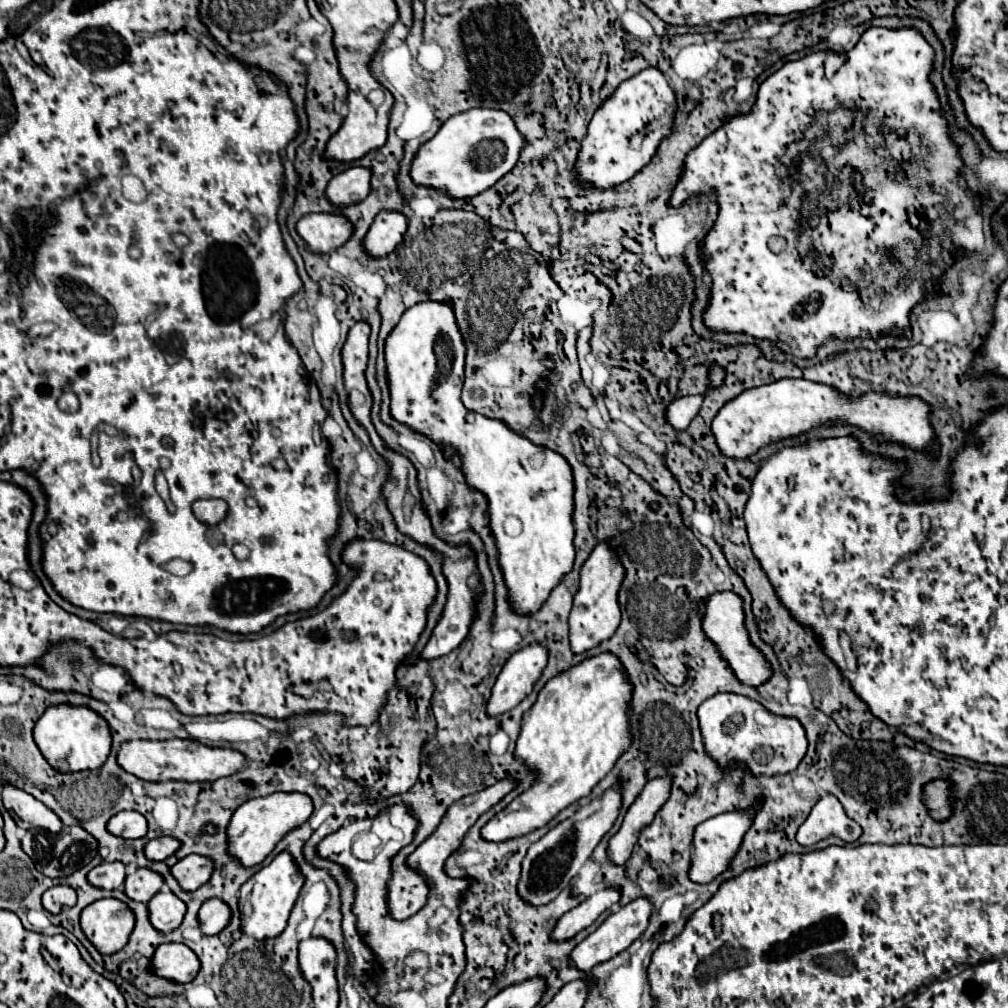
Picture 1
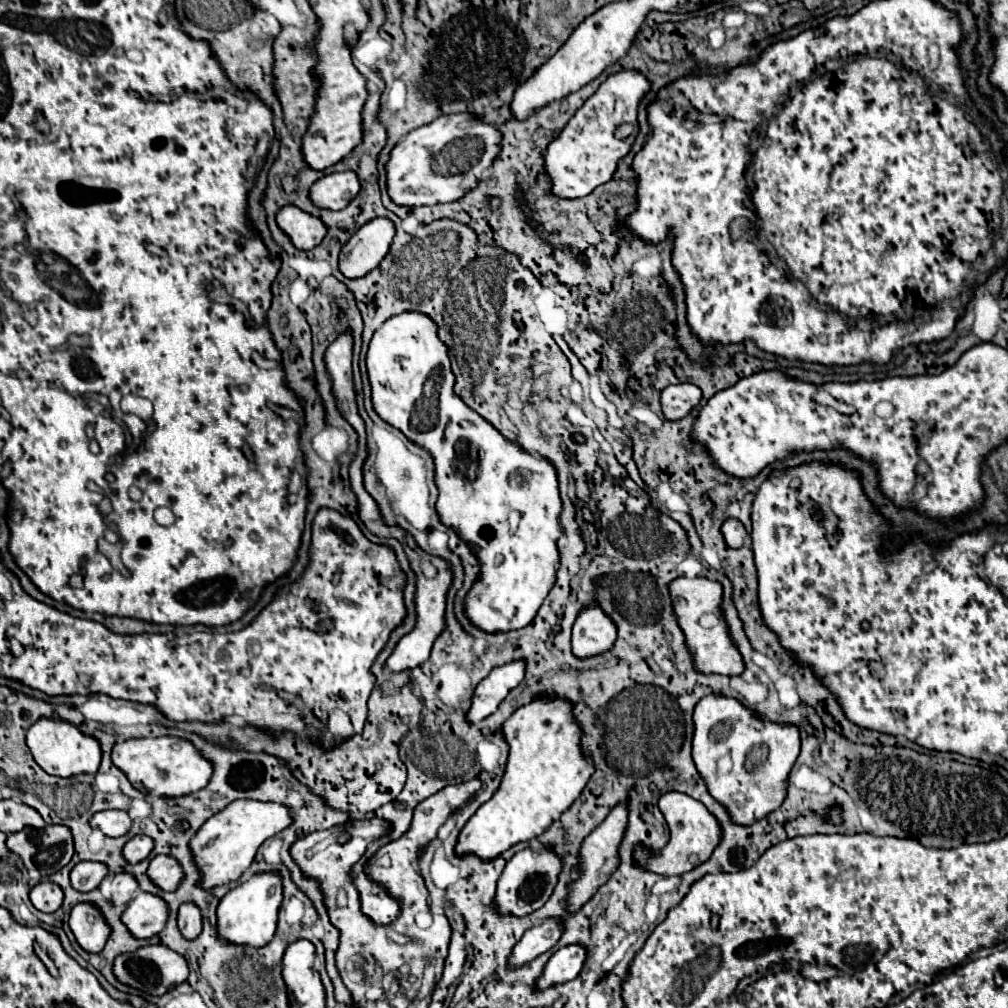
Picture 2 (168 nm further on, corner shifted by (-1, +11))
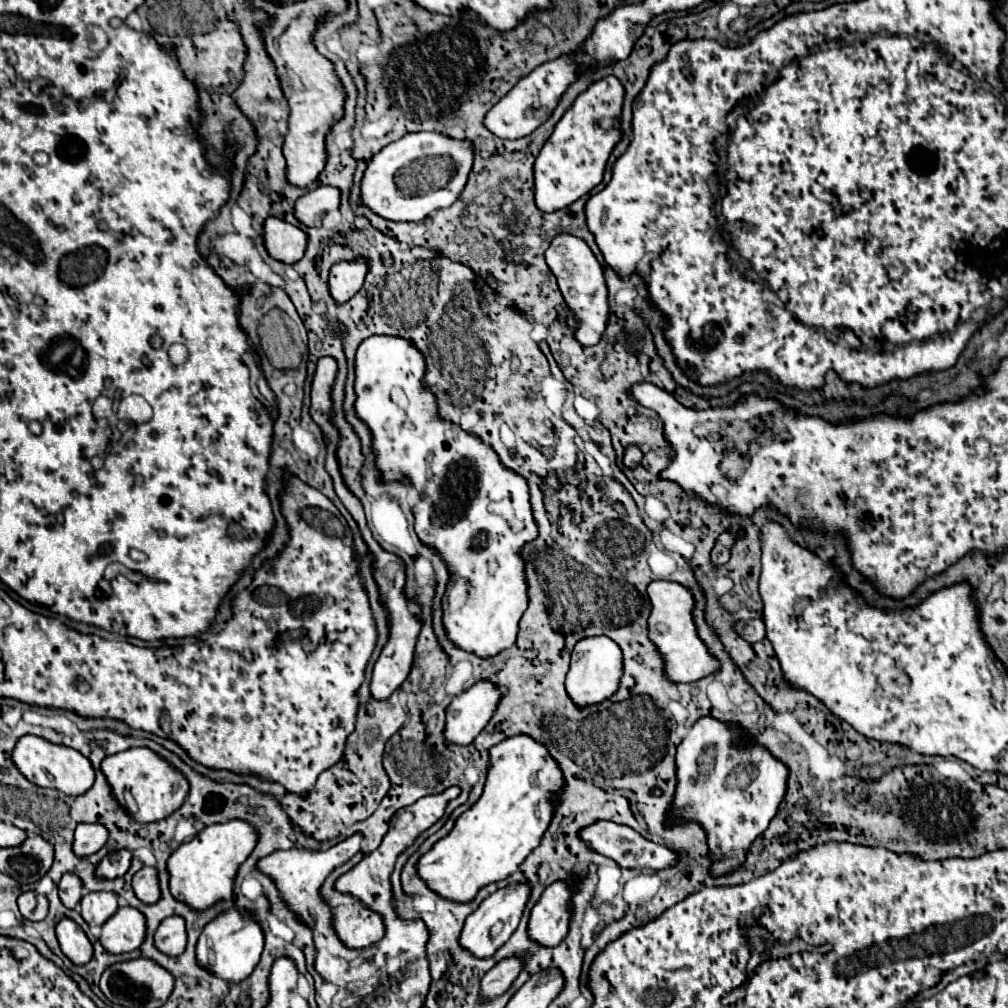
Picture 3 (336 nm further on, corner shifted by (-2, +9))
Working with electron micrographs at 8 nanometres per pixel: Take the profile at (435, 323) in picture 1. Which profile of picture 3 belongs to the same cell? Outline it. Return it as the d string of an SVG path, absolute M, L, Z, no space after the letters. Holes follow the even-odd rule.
M375 334L361 342L355 358L355 392L357 416L367 422L373 432L377 450L377 466L385 480L405 480L421 492L423 500L413 508L415 532L421 542L437 548L455 578L469 580L467 604L453 610L447 608L443 624L449 638L463 650L475 652L483 658L511 648L517 638L519 622L527 610L527 574L521 550L527 542L539 536L539 526L531 514L527 480L499 462L499 456L475 434L467 434L459 424L439 418L437 398L423 386L425 358L423 352L407 338Z

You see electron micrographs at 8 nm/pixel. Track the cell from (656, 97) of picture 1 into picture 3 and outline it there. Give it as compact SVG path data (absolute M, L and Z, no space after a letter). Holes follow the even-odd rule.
M607 76L579 94L573 106L557 122L553 134L535 160L535 202L543 212L567 208L581 196L589 194L603 180L607 160L621 134L615 128L601 128L599 120L617 120L621 116L623 98L625 94L621 82L615 76Z

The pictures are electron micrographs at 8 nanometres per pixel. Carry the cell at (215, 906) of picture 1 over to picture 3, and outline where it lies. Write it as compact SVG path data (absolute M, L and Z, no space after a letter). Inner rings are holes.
M169 916L161 922L161 926L155 932L155 946L169 954L169 956L179 956L183 954L187 946L187 928L185 928L185 918L181 916Z

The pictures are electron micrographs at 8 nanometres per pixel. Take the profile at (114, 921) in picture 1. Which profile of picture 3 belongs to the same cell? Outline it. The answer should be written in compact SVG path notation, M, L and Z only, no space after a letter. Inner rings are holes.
M63 918L57 924L57 938L63 954L75 964L87 964L93 958L93 944L75 920Z

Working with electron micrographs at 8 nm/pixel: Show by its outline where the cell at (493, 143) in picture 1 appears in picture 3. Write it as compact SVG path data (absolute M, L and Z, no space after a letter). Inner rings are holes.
M431 132L407 134L407 138L387 144L381 152L377 152L371 158L361 182L361 202L367 204L379 216L395 222L423 220L433 210L447 208L459 198L459 194L467 184L473 158L475 158L475 152L471 150L471 142L459 142L457 138L447 138L445 134L431 134Z

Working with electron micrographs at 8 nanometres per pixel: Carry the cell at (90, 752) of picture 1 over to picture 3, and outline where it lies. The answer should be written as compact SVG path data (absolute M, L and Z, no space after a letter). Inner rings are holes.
M33 734L23 736L13 750L13 760L15 760L15 766L19 768L19 772L23 776L27 776L31 782L35 782L37 786L55 788L69 796L87 792L95 782L95 768L87 756L83 756L75 748L69 748L63 744L53 744L41 736L33 736Z

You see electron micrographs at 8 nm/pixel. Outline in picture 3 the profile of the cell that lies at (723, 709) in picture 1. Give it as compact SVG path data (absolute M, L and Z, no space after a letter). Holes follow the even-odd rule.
M699 718L677 746L677 794L673 812L703 824L713 858L713 874L735 870L751 842L767 830L787 792L787 766L749 736L737 722Z

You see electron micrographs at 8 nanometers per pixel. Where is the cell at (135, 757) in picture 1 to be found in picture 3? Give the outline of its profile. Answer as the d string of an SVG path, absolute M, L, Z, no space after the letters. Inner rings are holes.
M145 746L107 756L101 762L101 770L107 776L119 804L123 804L131 812L131 816L143 824L167 818L185 802L189 794L189 780L185 778L185 774Z

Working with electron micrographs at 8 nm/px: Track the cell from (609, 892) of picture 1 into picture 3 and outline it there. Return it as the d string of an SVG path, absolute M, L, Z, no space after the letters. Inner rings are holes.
M521 956L503 958L503 962L497 962L481 980L481 994L485 998L501 996L509 990L509 986L515 982L519 972L525 968L525 960Z

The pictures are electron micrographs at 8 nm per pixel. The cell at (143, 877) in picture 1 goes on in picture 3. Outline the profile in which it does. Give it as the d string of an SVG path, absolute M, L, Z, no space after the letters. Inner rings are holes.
M103 890L91 892L81 898L81 914L91 928L101 926L103 922L107 922L107 918L111 918L111 914L115 914L117 904L119 904L119 894Z

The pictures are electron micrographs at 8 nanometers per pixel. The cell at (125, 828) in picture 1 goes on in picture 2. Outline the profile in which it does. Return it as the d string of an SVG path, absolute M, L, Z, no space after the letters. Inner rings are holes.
M104 810L104 812L96 812L90 818L90 826L98 828L104 836L116 838L116 836L124 836L130 830L132 820L124 810Z

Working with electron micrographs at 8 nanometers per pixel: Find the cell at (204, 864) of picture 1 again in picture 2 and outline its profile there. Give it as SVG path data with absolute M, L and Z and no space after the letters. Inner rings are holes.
M170 856L152 858L146 874L154 882L154 886L162 888L164 892L174 892L174 888L178 888L180 880L182 880L182 868Z

